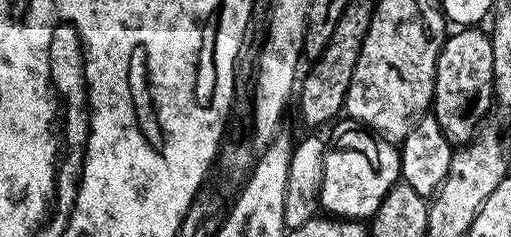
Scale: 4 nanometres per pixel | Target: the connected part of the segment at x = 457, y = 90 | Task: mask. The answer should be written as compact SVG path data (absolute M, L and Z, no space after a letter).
M465 26L450 33L436 62L432 115L454 146L464 146L477 134L481 121L494 105L494 58L490 35L477 26Z

